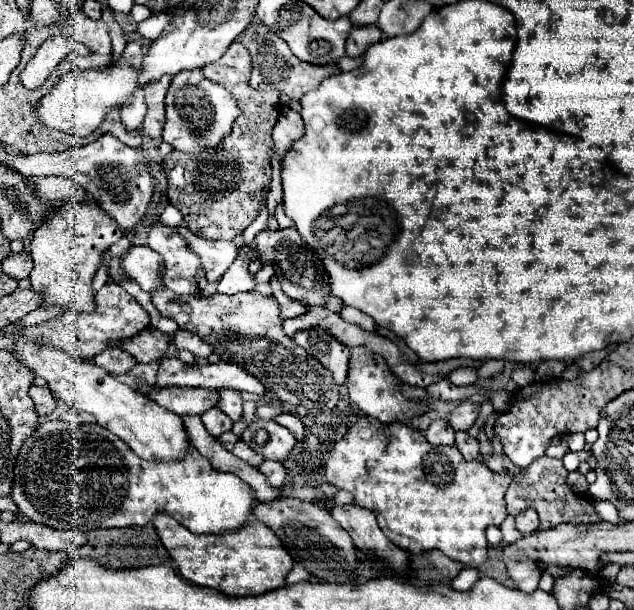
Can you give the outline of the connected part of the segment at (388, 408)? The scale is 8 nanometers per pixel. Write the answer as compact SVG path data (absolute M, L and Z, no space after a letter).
M364 346L352 348L350 356L350 370L348 370L348 382L346 382L350 400L368 416L380 420L382 424L390 424L394 420L406 420L414 414L420 414L426 410L426 406L420 406L418 402L406 400L406 410L404 410L404 396L398 390L398 378L392 376L390 370L386 370L386 362L382 356L372 354Z

